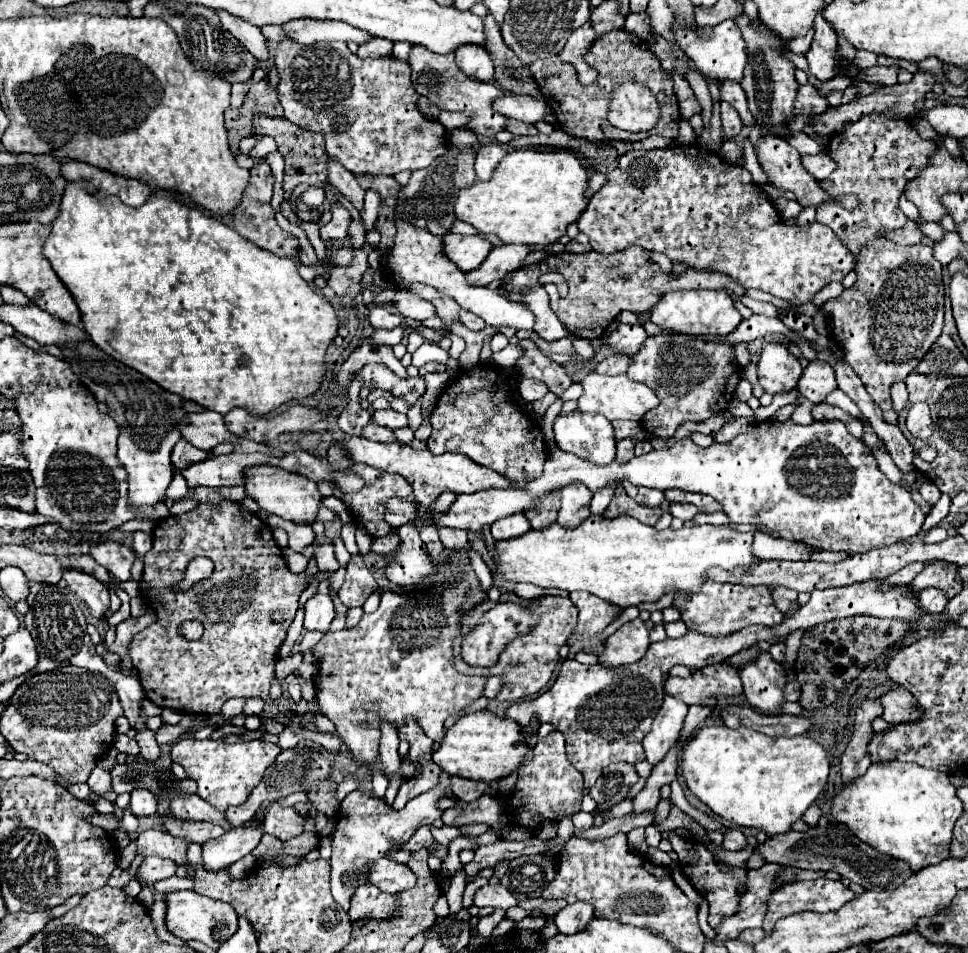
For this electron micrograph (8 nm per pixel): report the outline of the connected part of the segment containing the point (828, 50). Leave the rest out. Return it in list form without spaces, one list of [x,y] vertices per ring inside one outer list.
[[[824,10],[818,12],[814,18],[814,37],[812,46],[806,54],[810,72],[818,80],[830,80],[836,76],[837,34],[824,20]]]

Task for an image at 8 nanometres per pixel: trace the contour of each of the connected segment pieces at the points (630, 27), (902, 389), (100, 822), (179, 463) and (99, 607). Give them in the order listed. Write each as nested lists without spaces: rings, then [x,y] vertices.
[[[644,12],[642,14],[630,14],[626,18],[624,30],[628,30],[628,32],[636,34],[638,38],[646,40],[646,36],[650,34],[650,18],[648,18],[648,14],[644,14]]]
[[[896,382],[892,386],[892,410],[900,412],[906,406],[908,394],[906,394],[906,384],[904,382]]]
[[[96,814],[94,818],[88,818],[88,822],[104,828],[106,832],[112,832],[112,830],[118,828],[118,820],[116,820],[114,814]]]
[[[178,440],[176,448],[172,450],[172,464],[178,468],[178,470],[184,470],[188,468],[190,464],[194,462],[200,462],[200,460],[206,460],[210,454],[200,450],[200,448],[194,448],[188,440]]]
[[[70,570],[70,572],[64,572],[64,580],[68,588],[76,592],[78,598],[88,606],[94,618],[102,618],[104,612],[110,608],[108,588],[102,582],[96,582],[96,578],[78,570]]]

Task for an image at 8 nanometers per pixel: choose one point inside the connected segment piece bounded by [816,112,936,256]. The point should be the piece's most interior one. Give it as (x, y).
(877, 156)

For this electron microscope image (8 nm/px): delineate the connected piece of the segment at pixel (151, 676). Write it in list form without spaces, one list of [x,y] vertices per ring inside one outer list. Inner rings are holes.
[[[200,486],[200,488],[194,488],[192,490],[192,498],[198,500],[198,506],[186,514],[180,514],[180,516],[168,516],[164,520],[158,520],[154,530],[152,530],[152,538],[154,538],[154,544],[152,544],[152,550],[148,554],[144,554],[144,574],[142,574],[142,580],[140,580],[140,592],[142,592],[142,600],[146,604],[146,608],[154,610],[158,614],[158,622],[150,624],[148,628],[144,628],[142,632],[138,632],[130,644],[130,656],[132,656],[132,664],[134,668],[138,670],[138,678],[142,682],[142,688],[146,690],[146,698],[150,698],[156,706],[160,708],[172,708],[172,710],[180,710],[180,712],[186,712],[186,714],[204,714],[204,716],[210,716],[210,714],[218,714],[224,706],[224,702],[228,698],[250,698],[250,696],[260,696],[262,700],[268,698],[268,690],[270,690],[270,678],[274,676],[274,662],[278,658],[278,648],[280,644],[284,642],[286,638],[286,630],[290,626],[290,622],[294,620],[296,616],[296,610],[298,610],[298,598],[302,594],[302,590],[306,588],[306,580],[308,580],[308,574],[302,572],[302,574],[294,574],[286,560],[284,560],[284,554],[282,550],[278,548],[274,536],[272,536],[272,530],[256,516],[256,514],[250,514],[242,504],[238,502],[232,502],[232,500],[226,500],[222,498],[220,494],[220,488],[206,488],[206,486]],[[196,556],[206,556],[214,562],[214,572],[210,578],[206,580],[200,580],[196,582],[188,592],[170,592],[168,586],[172,582],[176,582],[178,578],[182,578],[182,572],[184,568],[188,566],[188,562]],[[274,614],[282,614],[284,620],[282,622],[274,622],[272,616]],[[186,620],[198,620],[202,622],[204,626],[204,634],[200,640],[186,640],[182,634],[180,634],[180,624],[186,622]]]

